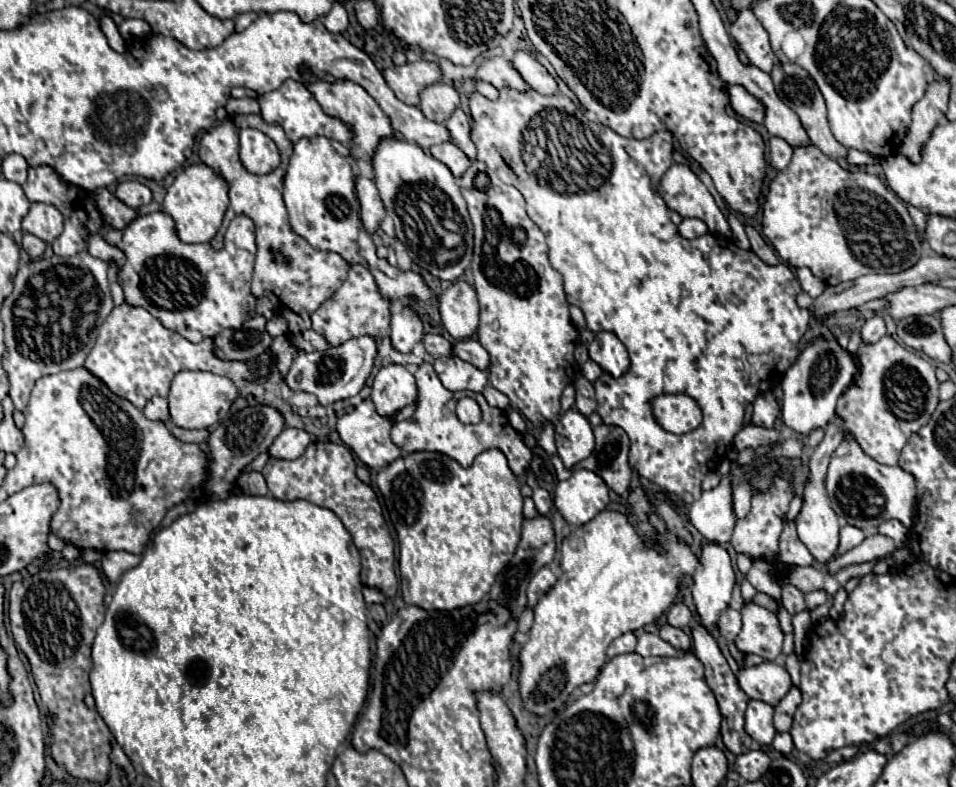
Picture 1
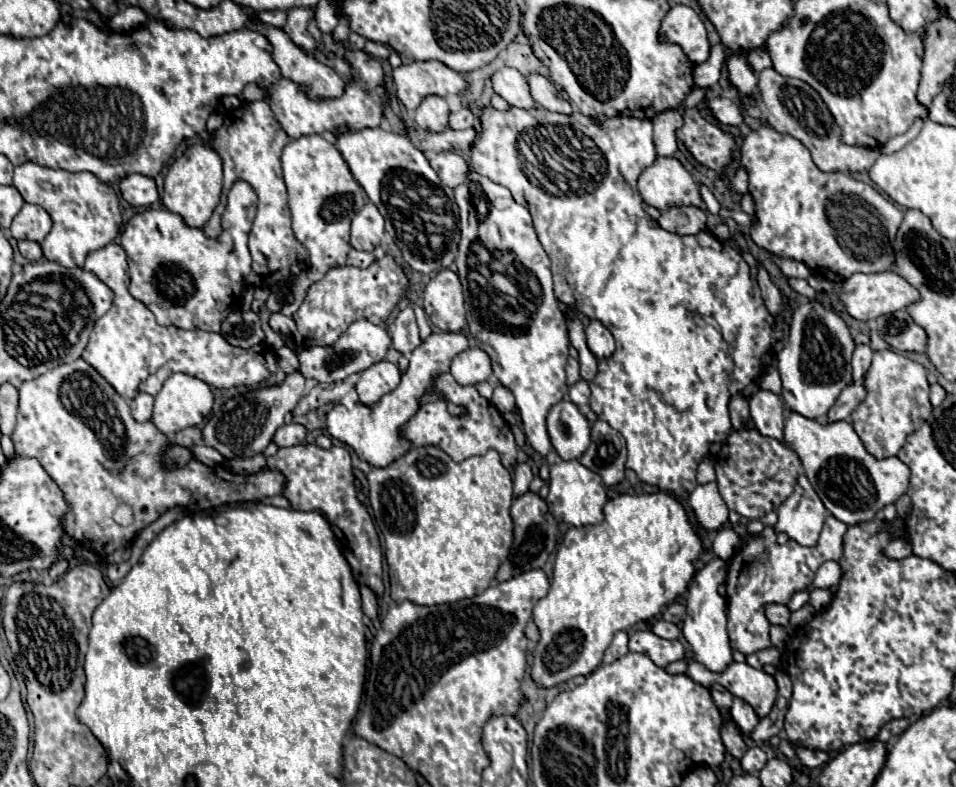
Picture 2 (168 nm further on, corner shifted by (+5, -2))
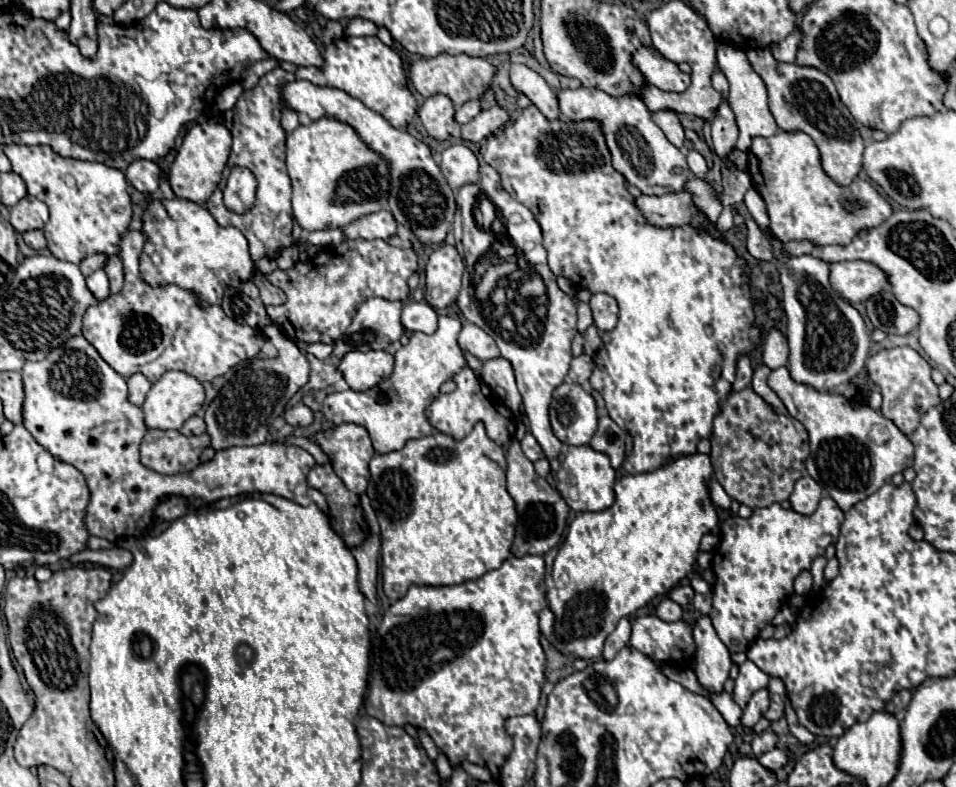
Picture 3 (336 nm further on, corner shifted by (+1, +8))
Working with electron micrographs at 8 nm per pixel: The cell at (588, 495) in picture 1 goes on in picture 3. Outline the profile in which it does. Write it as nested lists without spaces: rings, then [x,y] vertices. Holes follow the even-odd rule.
[[[590,445],[580,447],[568,447],[568,453],[560,465],[560,471],[556,473],[558,479],[558,491],[574,511],[604,511],[614,503],[614,483],[616,483],[616,471],[612,469],[608,457]]]

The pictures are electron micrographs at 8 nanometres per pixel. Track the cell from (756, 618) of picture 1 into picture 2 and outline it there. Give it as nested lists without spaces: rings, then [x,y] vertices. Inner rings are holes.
[[[828,515],[822,535],[816,547],[802,547],[796,541],[788,541],[786,545],[776,543],[776,533],[772,527],[766,527],[758,539],[742,545],[732,561],[728,563],[728,637],[732,649],[742,651],[744,655],[752,655],[762,649],[770,649],[770,623],[764,615],[766,603],[788,603],[792,593],[806,591],[814,579],[818,567],[826,561],[840,561],[844,553],[844,535],[848,525]]]

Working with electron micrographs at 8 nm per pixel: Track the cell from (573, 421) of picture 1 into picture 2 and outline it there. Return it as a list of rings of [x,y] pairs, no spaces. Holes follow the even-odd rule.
[[[560,401],[550,409],[548,435],[564,461],[580,459],[590,447],[590,423],[572,401]]]

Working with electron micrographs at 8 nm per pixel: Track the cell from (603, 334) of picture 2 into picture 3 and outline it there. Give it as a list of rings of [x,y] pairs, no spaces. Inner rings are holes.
[[[594,293],[590,297],[590,307],[592,307],[592,315],[594,315],[594,325],[600,331],[610,331],[616,327],[618,305],[614,303],[614,299],[610,295]]]

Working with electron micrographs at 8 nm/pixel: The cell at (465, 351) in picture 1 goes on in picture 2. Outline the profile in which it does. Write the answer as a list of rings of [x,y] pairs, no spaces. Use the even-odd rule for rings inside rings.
[[[432,333],[426,341],[422,341],[420,347],[416,347],[412,351],[410,367],[402,375],[402,383],[392,393],[384,395],[380,399],[380,403],[376,403],[372,407],[366,407],[362,403],[356,403],[350,409],[344,405],[336,405],[328,413],[328,419],[326,419],[328,433],[334,439],[352,447],[362,461],[366,461],[374,467],[390,465],[392,461],[402,457],[410,447],[410,443],[400,435],[400,427],[418,411],[418,399],[420,399],[420,395],[426,393],[428,385],[432,383],[434,373],[450,371],[452,357],[456,357],[460,351],[466,351],[468,347],[470,347],[470,343],[462,333]]]

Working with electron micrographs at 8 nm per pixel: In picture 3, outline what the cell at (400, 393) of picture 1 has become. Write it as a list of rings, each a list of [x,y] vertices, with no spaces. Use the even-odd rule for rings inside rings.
[[[352,351],[340,359],[338,371],[354,391],[366,391],[390,377],[394,357],[388,351]]]

